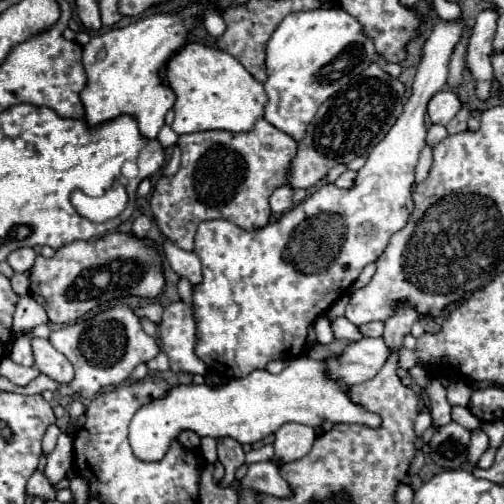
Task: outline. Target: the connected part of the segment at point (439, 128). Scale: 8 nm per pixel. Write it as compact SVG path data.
M431 125L429 131L427 131L427 139L425 141L427 141L429 147L435 147L445 137L447 137L447 129L443 125Z

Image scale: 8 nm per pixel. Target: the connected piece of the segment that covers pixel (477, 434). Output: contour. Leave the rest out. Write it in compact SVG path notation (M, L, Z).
M475 429L473 435L471 435L471 447L469 447L469 463L475 465L479 461L479 457L487 451L489 447L489 437L481 431L481 429Z

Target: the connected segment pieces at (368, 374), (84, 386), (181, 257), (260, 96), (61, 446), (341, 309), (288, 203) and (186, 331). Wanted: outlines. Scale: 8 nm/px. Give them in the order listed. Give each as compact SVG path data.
M361 339L357 343L349 343L343 353L325 359L327 377L347 385L357 385L373 379L387 357L389 349L383 339Z
M119 305L103 313L97 313L83 323L61 327L51 333L49 341L75 367L75 379L71 381L73 393L89 399L93 399L109 387L121 385L129 379L131 371L137 365L151 361L159 353L157 341L141 329L139 317L127 305Z
M165 241L165 255L167 255L167 261L169 261L171 269L179 277L185 277L193 287L197 287L203 281L201 261L197 259L195 253L183 251L183 249L175 247L171 241Z
M195 41L171 55L171 59L167 59L165 67L159 71L159 77L177 97L173 105L175 121L171 127L179 135L209 129L225 129L235 133L249 131L263 115L263 107L267 103L263 85L255 81L235 57Z
M61 433L57 439L57 447L53 453L47 457L47 467L45 467L45 477L49 483L55 487L61 479L65 479L67 469L73 467L73 439L67 433Z
M349 295L339 297L339 299L331 305L331 309L327 311L327 319L329 319L329 321L335 321L337 317L343 317L343 315L345 315L345 305L347 305L347 301L349 301Z
M285 183L271 195L271 211L275 215L281 215L293 207L293 191L295 189L289 183Z
M171 303L159 325L161 345L169 357L169 365L173 373L201 373L207 375L207 365L195 355L197 345L197 331L191 309L183 303Z

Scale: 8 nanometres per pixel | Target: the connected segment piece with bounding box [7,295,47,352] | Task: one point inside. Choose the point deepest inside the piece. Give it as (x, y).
(29, 313)

